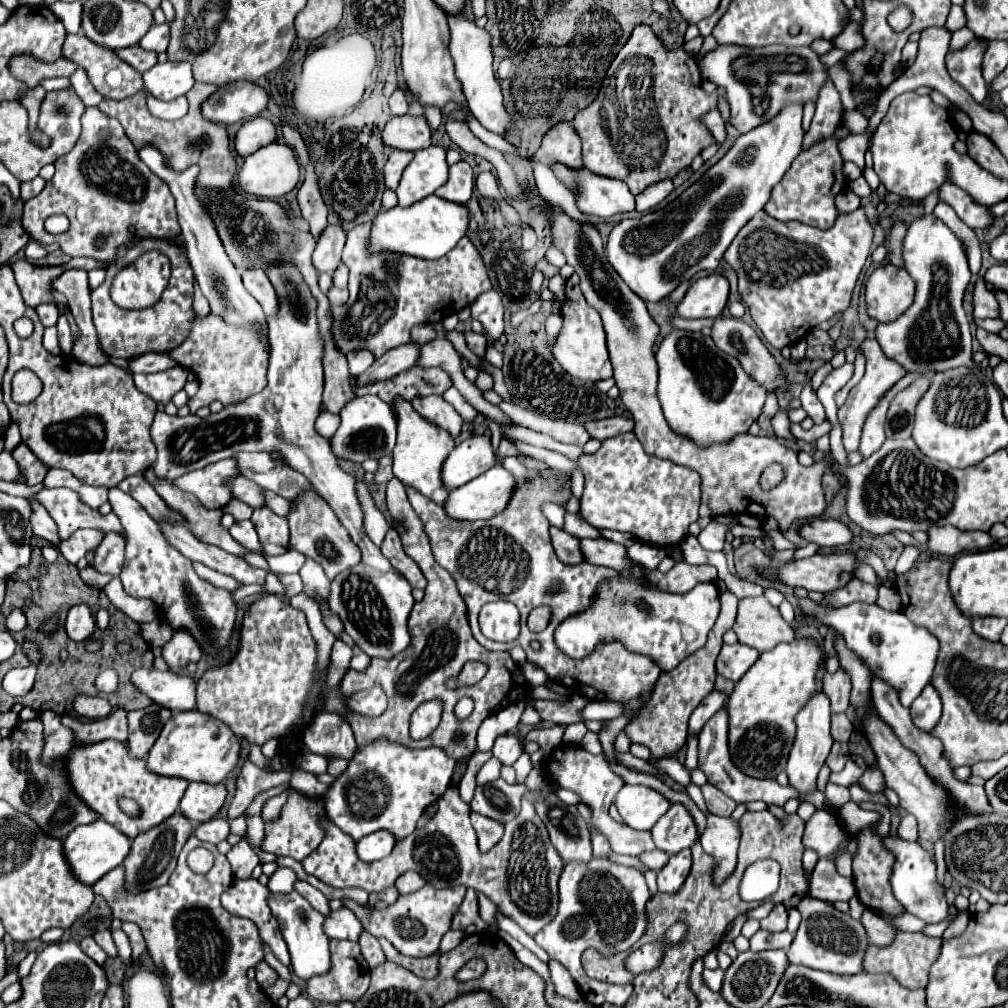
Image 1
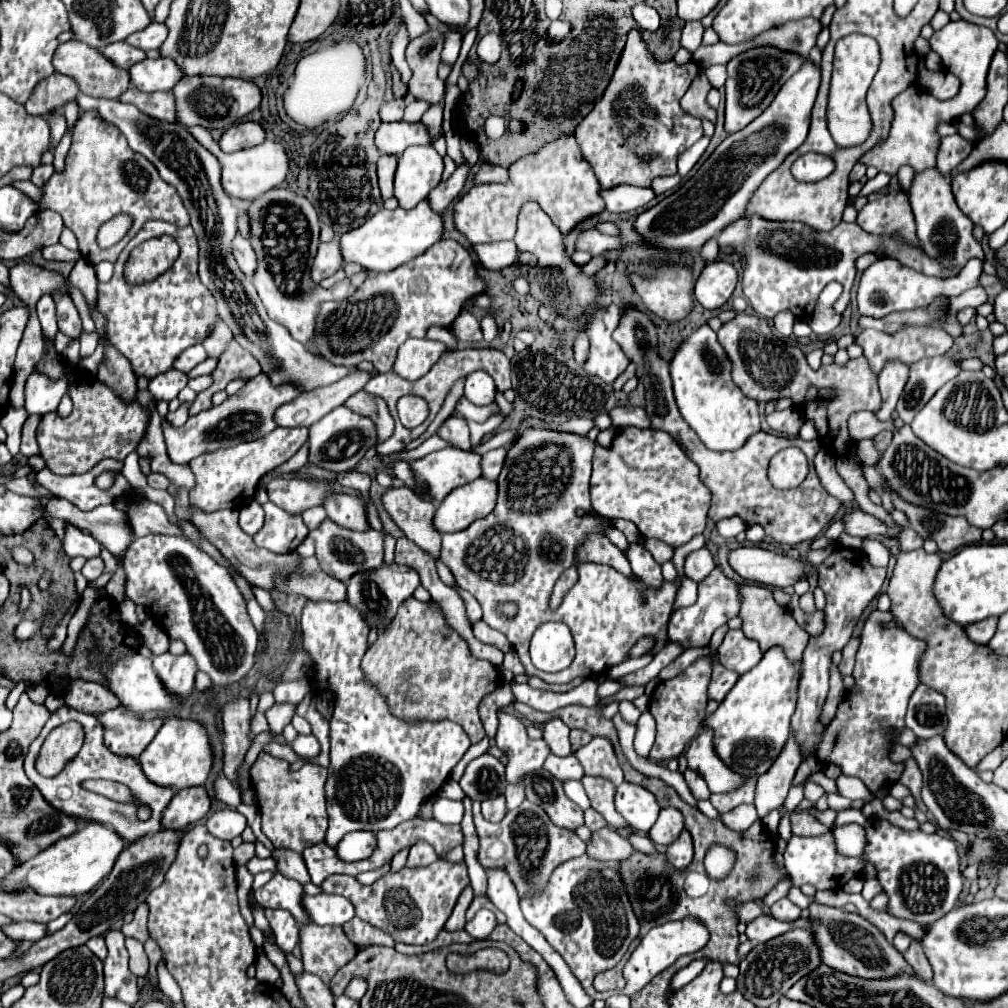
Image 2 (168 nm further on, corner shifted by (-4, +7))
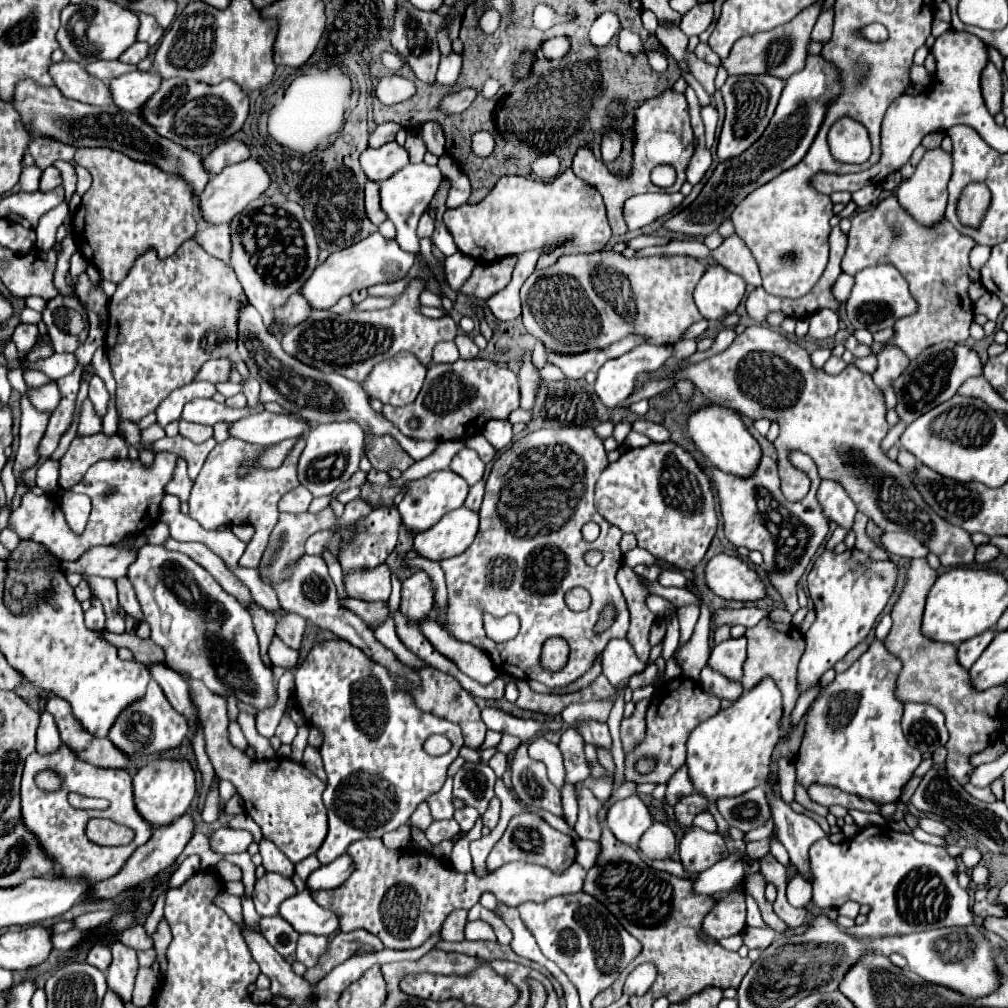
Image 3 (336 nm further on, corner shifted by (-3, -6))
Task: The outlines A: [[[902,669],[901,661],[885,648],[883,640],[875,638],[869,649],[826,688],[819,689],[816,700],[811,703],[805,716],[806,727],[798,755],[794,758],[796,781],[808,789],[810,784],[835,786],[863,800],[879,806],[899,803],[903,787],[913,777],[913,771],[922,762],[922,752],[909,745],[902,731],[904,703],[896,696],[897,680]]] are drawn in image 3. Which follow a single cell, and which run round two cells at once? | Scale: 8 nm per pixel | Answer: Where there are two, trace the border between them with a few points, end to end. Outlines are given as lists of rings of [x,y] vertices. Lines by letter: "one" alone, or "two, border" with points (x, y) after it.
A: one

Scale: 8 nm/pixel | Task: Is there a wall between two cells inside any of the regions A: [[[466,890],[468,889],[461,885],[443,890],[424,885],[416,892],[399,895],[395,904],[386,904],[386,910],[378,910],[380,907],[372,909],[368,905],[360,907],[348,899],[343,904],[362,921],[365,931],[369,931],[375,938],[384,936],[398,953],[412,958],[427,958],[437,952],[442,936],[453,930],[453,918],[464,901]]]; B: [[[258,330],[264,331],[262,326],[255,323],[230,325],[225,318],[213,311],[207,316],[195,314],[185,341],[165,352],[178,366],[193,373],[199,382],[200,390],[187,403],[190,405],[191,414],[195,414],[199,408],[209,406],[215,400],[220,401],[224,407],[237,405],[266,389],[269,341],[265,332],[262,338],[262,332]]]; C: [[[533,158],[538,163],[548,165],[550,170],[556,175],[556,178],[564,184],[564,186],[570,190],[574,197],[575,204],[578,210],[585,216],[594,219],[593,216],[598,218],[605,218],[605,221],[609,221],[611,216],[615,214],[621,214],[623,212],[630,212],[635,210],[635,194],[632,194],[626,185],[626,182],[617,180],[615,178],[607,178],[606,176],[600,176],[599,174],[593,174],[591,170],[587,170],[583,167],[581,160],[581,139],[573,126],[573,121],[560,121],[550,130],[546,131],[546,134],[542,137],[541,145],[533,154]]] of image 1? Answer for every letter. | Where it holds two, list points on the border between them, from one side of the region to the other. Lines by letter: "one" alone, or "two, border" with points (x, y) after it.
A: one
B: one
C: two, border (548, 165), (553, 161), (558, 161), (570, 166), (582, 167)

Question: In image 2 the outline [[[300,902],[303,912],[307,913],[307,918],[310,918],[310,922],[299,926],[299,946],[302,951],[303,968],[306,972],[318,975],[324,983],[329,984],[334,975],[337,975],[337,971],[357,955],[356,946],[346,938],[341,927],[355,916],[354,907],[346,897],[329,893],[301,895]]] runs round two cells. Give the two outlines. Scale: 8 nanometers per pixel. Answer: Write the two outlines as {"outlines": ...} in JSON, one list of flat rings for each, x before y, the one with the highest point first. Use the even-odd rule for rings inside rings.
{"outlines":[[[322,893,319,895,301,895,301,907,307,913,310,922,321,926,342,926,355,916,355,910,341,895]],[[312,922,299,926,299,946,302,951,301,961,304,970,318,975,324,983,328,984,334,978,334,975,337,975,337,971,357,955,356,946,346,938,341,926,321,926]]]}

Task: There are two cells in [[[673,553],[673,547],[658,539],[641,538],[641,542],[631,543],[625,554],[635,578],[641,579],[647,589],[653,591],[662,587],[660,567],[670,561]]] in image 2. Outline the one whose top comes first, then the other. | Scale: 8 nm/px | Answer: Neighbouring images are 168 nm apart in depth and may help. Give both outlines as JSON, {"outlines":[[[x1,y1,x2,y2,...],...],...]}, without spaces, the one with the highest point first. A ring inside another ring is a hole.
{"outlines":[[[641,538,641,545,646,547,650,551,654,561,663,565,667,561,670,561,672,554,674,553,673,547,666,545,666,543,653,538]],[[631,543,625,553,635,578,641,579,647,589,658,590,663,585,661,565,654,561,650,551,639,543]]]}

